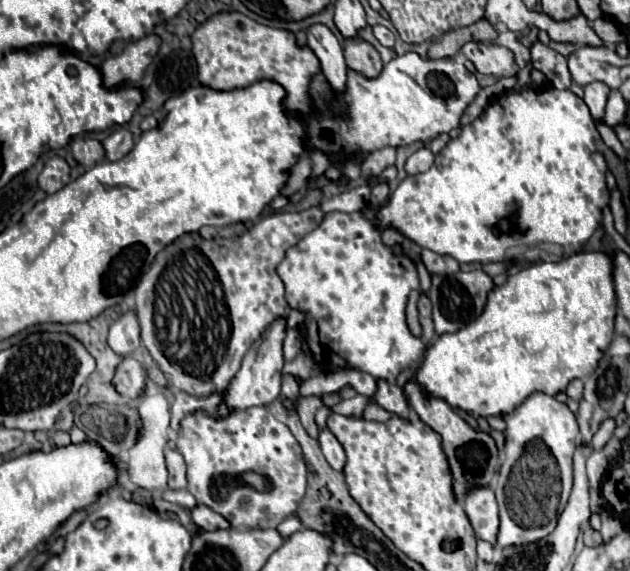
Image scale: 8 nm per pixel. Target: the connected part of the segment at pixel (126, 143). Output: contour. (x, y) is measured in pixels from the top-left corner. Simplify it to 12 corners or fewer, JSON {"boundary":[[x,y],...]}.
{"boundary":[[128,128],[102,142],[110,162],[132,150],[134,140]]}

